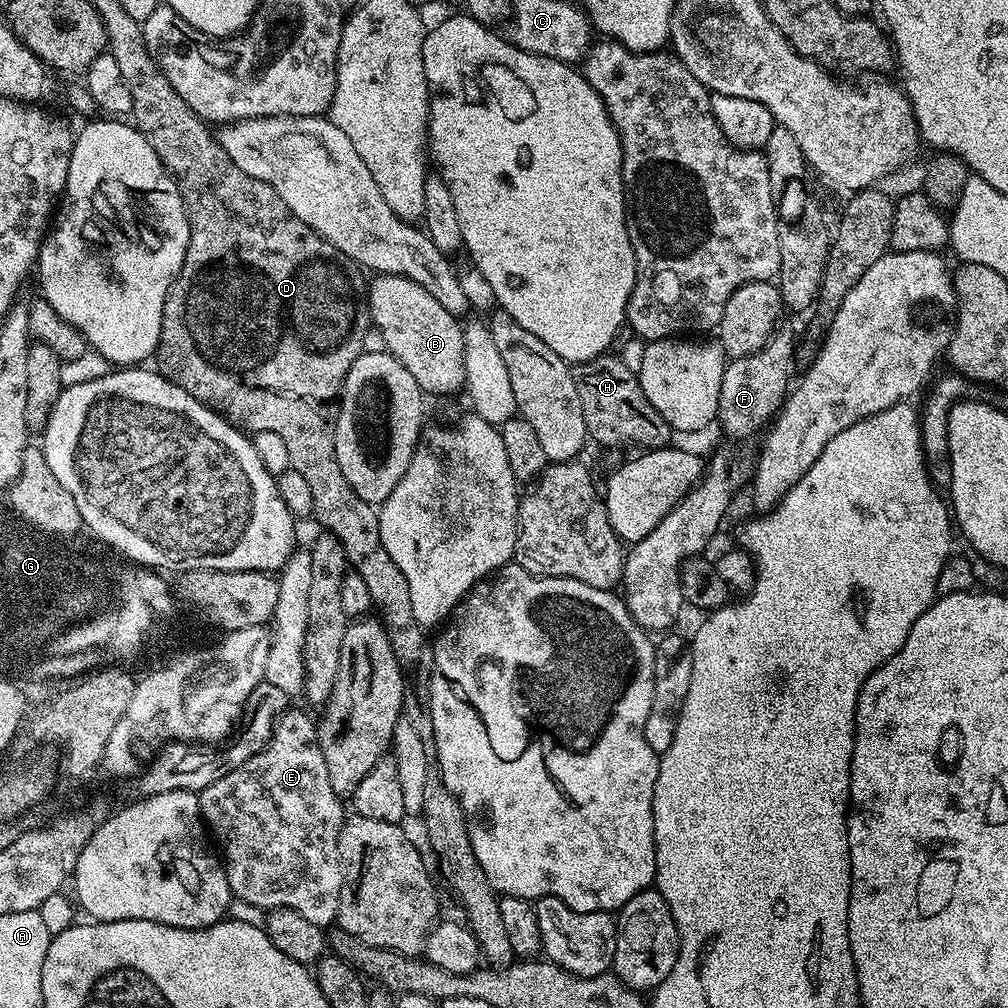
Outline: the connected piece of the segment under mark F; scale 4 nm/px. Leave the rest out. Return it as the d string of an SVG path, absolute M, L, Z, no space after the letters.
M777 327L776 331L772 333L772 337L754 354L743 356L737 360L729 359L724 365L722 390L718 394L718 410L716 415L718 417L718 424L724 427L725 434L733 436L736 440L744 440L747 436L754 435L760 427L763 429L779 413L790 391L788 375L792 372L792 364L794 365L794 340L792 344L792 332L784 327Z

